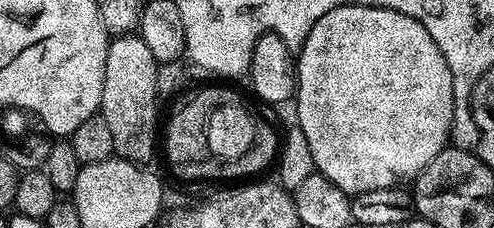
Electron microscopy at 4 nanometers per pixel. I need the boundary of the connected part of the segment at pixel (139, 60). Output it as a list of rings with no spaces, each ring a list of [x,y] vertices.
[[[118,35],[106,46],[104,91],[100,115],[112,130],[114,152],[119,158],[135,163],[150,163],[154,144],[160,141],[160,98],[156,91],[158,60],[148,51],[140,35]]]

